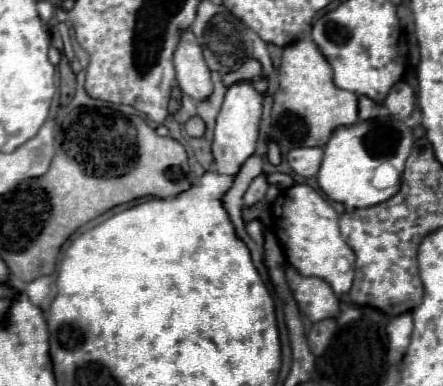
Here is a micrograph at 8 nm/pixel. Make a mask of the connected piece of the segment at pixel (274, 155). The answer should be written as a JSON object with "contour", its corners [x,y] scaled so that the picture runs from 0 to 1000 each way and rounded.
{"contour":[[[603,360],[603,412],[612,427],[630,427],[634,422],[634,386],[616,360]]]}

